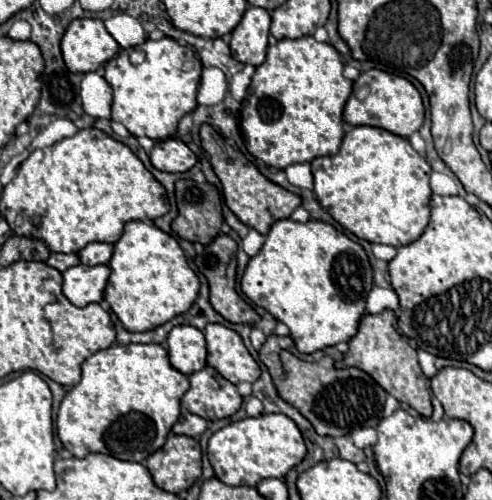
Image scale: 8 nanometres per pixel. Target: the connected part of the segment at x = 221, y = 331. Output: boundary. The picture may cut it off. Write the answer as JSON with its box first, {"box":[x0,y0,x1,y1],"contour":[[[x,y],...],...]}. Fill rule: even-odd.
{"box":[204,324,260,384],"contour":[[[208,324],[204,328],[206,344],[208,344],[208,366],[212,366],[222,378],[230,380],[232,384],[238,382],[254,382],[260,376],[260,366],[246,350],[242,338],[222,326],[222,324]]]}

